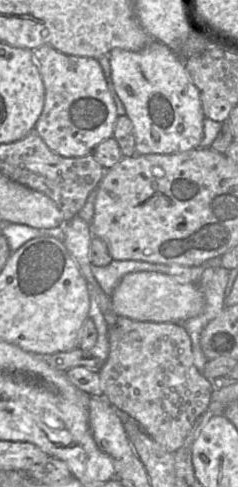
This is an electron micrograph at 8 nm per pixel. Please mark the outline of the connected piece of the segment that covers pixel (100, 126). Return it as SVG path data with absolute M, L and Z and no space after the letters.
M43 45L31 51L45 91L43 110L34 131L52 151L63 157L92 154L99 143L113 136L114 124L118 118L98 60L67 55Z

